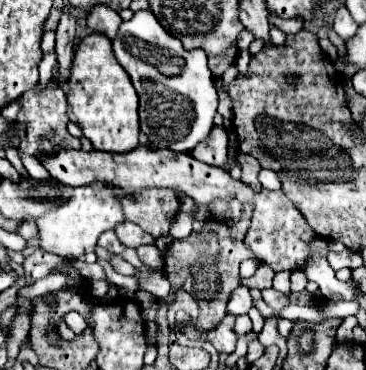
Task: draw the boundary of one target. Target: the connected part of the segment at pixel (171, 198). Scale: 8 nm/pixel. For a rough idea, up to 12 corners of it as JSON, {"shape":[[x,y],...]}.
{"shape":[[169,188],[115,192],[127,222],[153,238],[165,236],[181,202]]}

